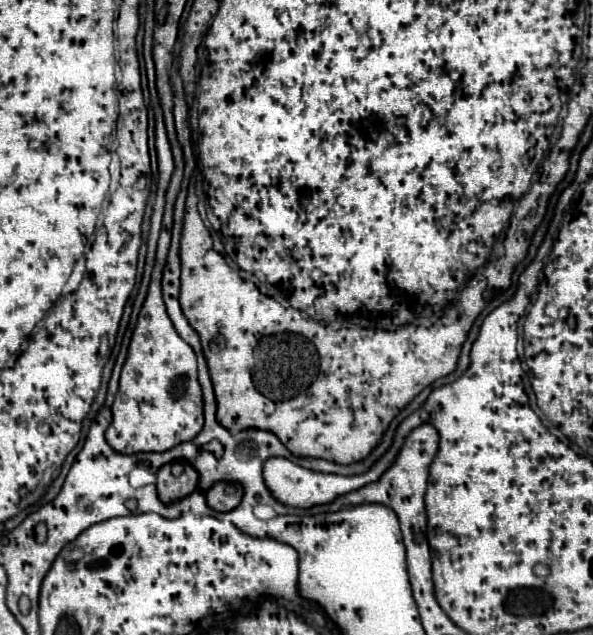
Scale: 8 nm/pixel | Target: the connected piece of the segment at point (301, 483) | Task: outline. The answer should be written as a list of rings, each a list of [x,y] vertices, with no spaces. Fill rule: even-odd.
[[[387,450],[375,464],[371,470],[363,472],[363,474],[357,474],[357,476],[339,476],[339,474],[323,474],[323,472],[313,472],[313,470],[307,470],[299,464],[293,464],[291,460],[287,458],[281,458],[281,456],[275,456],[275,458],[269,458],[263,462],[263,478],[265,478],[265,484],[267,488],[271,490],[271,494],[287,504],[287,506],[295,506],[295,508],[311,508],[311,506],[317,506],[317,504],[327,504],[331,500],[335,500],[337,496],[341,494],[347,494],[349,490],[357,490],[369,482],[375,482],[393,462],[395,458],[395,450]]]

